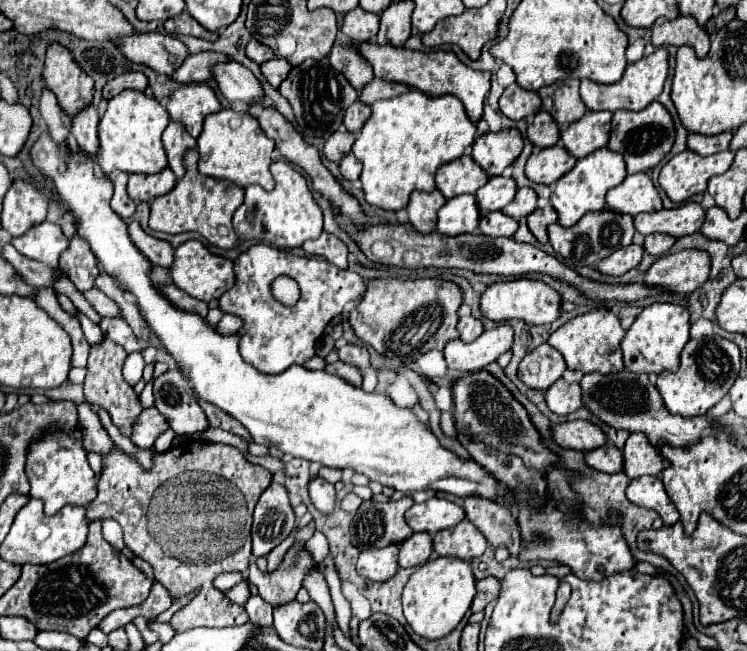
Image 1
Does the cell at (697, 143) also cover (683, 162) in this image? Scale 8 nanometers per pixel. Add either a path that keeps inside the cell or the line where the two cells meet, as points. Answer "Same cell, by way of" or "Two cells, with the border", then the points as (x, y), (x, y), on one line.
Two cells, with the border (687, 149), (697, 152), (701, 156), (710, 156), (711, 154), (718, 154), (730, 149)

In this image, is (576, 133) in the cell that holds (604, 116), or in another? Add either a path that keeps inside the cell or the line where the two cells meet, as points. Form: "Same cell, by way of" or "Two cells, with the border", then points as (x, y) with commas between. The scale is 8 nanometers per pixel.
Same cell, by way of (580, 130)

